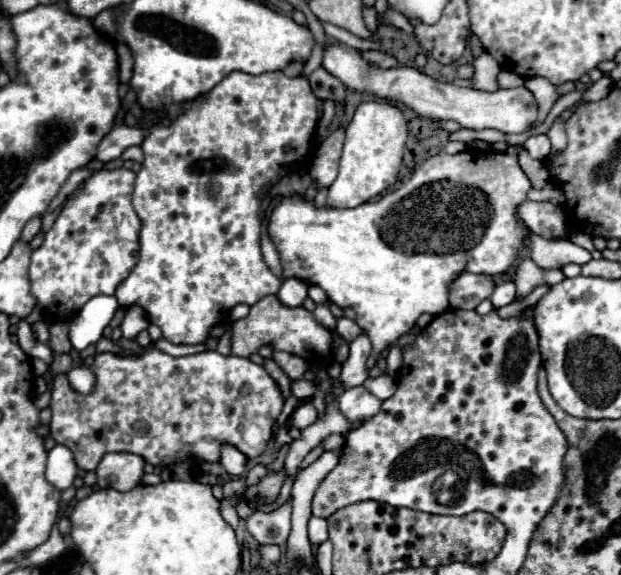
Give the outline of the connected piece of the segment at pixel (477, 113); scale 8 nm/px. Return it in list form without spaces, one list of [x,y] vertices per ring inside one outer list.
[[[336,41],[326,43],[322,67],[338,77],[346,89],[368,93],[378,99],[404,103],[410,107],[418,117],[428,119],[452,119],[460,123],[460,127],[468,129],[498,129],[502,133],[524,133],[530,131],[530,127],[536,121],[538,115],[538,103],[534,95],[526,87],[514,87],[514,89],[498,89],[494,93],[470,89],[470,87],[456,87],[452,83],[438,81],[418,69],[412,67],[394,67],[394,69],[382,69],[374,63],[368,63],[360,51],[348,49],[346,45],[340,45]]]

